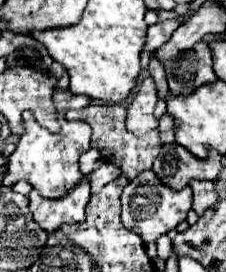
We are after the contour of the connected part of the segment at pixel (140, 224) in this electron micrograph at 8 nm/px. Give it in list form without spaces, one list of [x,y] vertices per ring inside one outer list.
[[[146,169],[124,187],[124,193],[122,193],[122,223],[124,223],[126,229],[136,231],[144,241],[154,241],[160,235],[172,231],[180,221],[184,221],[190,207],[192,207],[190,185],[186,185],[182,191],[176,191],[176,189],[164,185],[154,175],[152,169]]]

